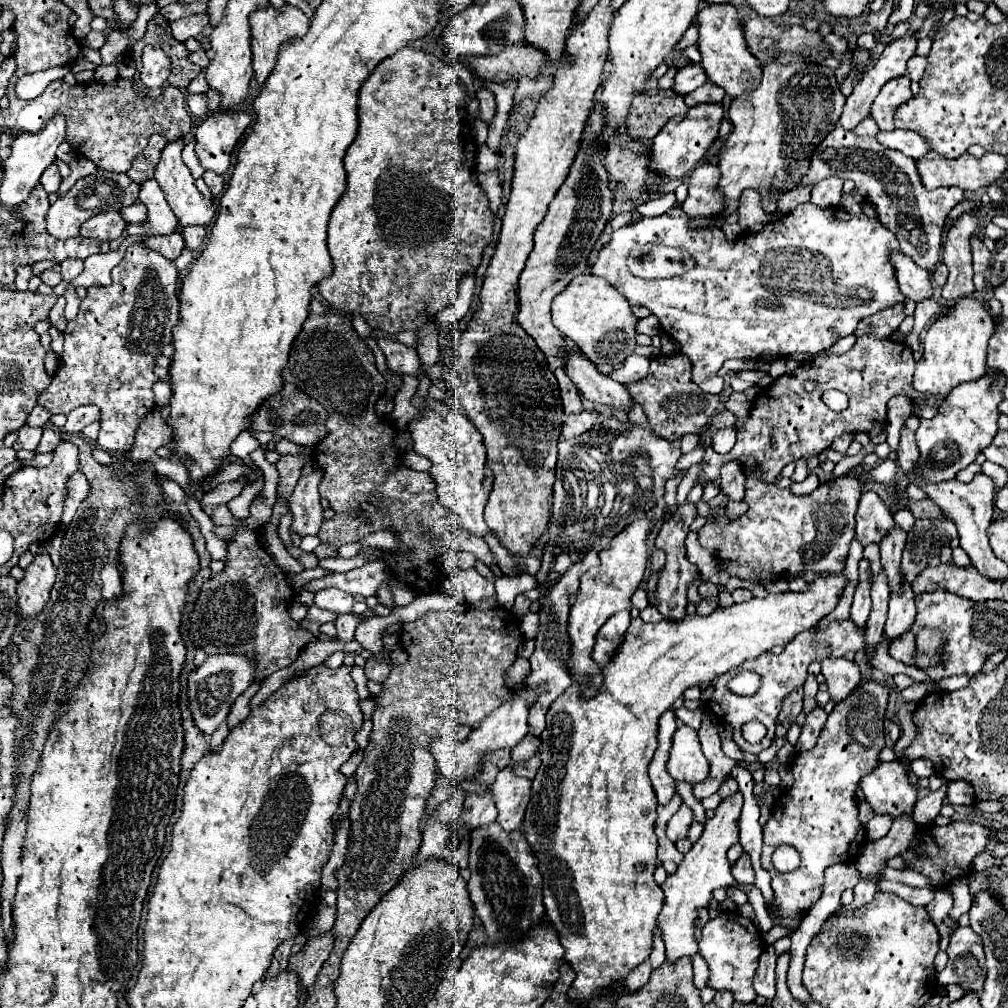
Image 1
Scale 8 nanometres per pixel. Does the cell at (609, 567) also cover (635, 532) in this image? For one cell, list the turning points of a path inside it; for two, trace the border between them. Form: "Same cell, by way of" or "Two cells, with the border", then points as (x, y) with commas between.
Same cell, by way of (618, 550)

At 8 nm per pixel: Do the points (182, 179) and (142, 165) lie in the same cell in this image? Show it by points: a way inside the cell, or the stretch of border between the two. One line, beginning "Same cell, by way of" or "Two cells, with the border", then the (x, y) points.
Two cells, with the border (153, 178), (156, 165), (159, 161), (160, 153), (162, 152), (162, 149), (166, 146), (167, 141)

